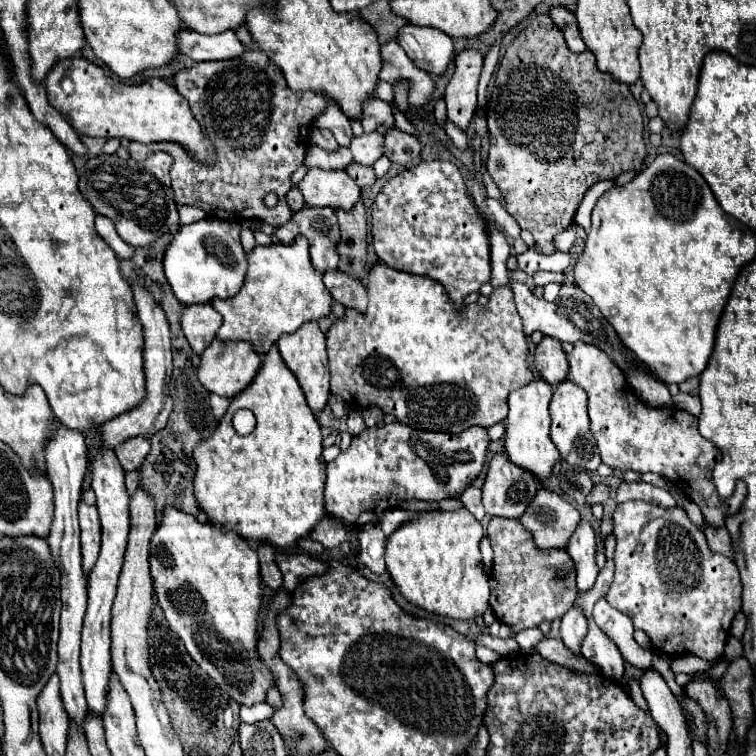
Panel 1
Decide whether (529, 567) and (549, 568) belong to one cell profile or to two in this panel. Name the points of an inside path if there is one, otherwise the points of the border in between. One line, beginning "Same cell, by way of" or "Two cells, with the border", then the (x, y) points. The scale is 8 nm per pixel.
Same cell, by way of (539, 570)

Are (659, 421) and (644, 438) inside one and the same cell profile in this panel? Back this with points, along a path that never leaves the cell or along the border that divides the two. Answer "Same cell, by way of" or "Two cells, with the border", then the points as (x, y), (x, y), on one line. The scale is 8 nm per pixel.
Same cell, by way of (649, 431)

